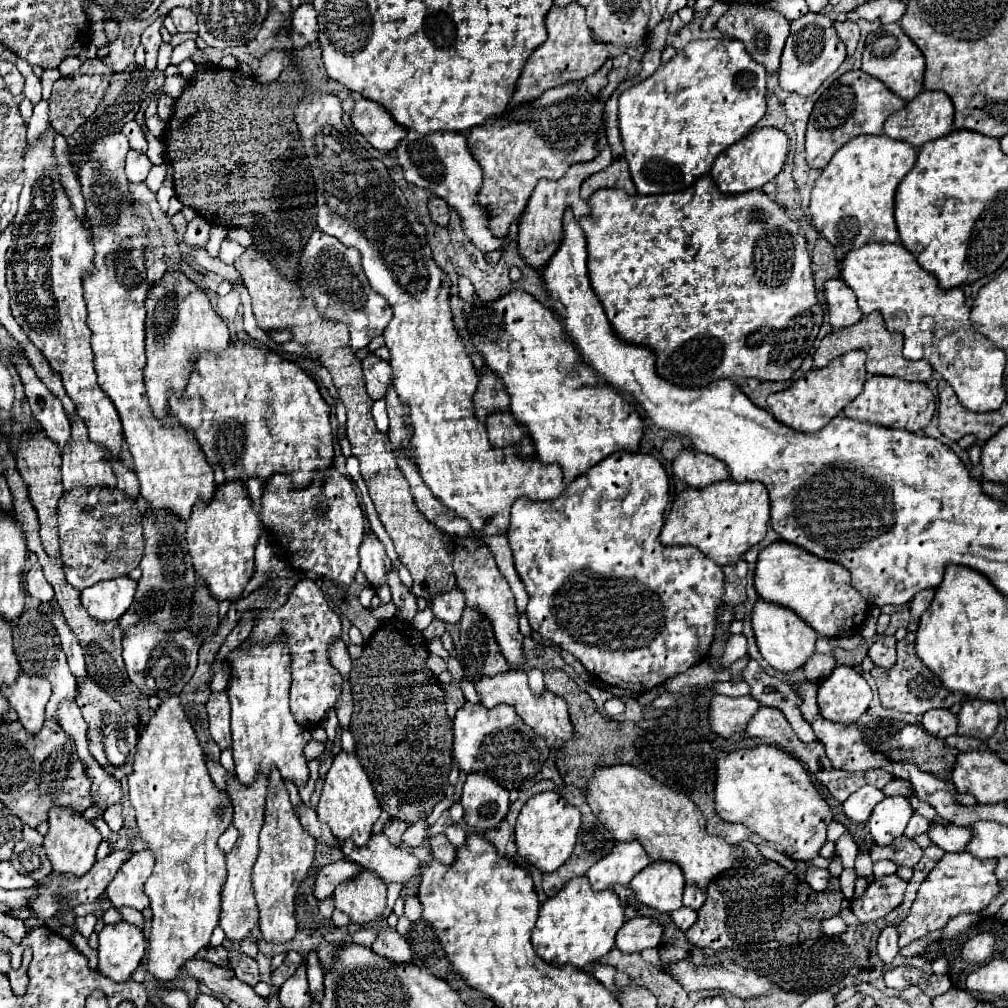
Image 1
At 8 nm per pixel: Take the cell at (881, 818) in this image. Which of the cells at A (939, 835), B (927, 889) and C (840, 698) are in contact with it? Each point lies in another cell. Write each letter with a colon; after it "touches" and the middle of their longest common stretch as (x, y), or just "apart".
A: apart
B: apart
C: apart

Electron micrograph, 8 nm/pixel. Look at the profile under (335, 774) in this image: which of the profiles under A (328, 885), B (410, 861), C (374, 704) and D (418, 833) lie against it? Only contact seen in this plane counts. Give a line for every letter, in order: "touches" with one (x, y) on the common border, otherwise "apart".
A: apart
B: touches (355, 843)
C: touches (369, 780)
D: apart

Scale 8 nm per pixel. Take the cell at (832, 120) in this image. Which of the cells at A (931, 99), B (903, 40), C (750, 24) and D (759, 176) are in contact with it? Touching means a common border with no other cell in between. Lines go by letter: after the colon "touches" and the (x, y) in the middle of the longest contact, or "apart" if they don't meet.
A: touches (891, 116)
B: touches (884, 85)
C: apart
D: apart

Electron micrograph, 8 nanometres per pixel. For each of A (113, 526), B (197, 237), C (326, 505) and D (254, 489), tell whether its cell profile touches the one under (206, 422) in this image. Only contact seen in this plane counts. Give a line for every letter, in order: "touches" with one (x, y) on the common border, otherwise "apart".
A: apart
B: apart
C: touches (293, 485)
D: touches (256, 477)

